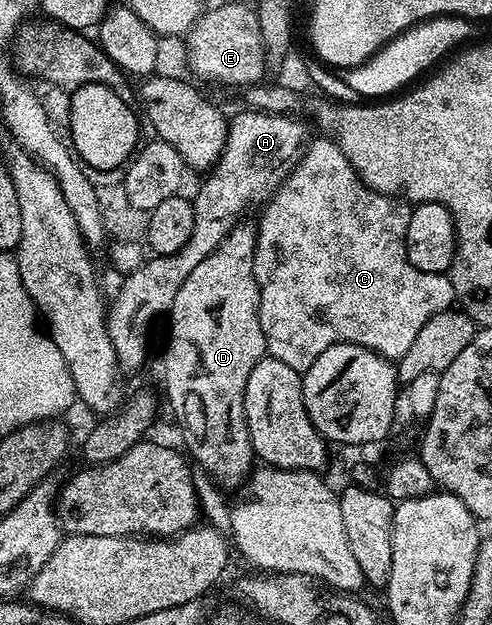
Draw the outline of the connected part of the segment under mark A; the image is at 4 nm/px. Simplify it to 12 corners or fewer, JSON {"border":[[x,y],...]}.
{"border":[[240,109],[192,199],[178,253],[123,276],[106,318],[125,372],[148,359],[148,314],[195,267],[310,142],[292,113]]}

